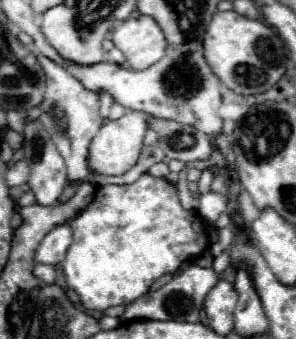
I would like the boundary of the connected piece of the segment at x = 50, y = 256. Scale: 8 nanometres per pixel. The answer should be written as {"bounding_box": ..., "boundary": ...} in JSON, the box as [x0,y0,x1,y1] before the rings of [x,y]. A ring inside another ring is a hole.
{"bounding_box":[36,225,72,265],"boundary":[[[58,225],[54,227],[40,243],[36,249],[36,263],[48,263],[48,265],[58,265],[64,261],[68,247],[72,245],[72,229],[68,225]]]}

